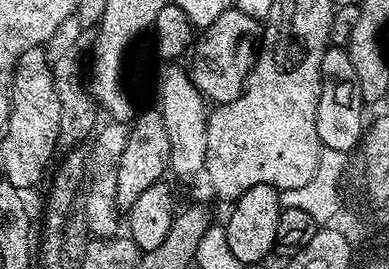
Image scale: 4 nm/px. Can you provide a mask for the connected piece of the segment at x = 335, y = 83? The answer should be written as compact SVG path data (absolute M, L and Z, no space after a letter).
M328 48L322 55L320 94L316 108L318 139L321 146L334 151L342 151L345 155L351 154L351 149L361 144L366 132L364 108L366 108L366 102L362 95L362 87L358 87L358 74L354 71L354 63L350 63L347 48Z

